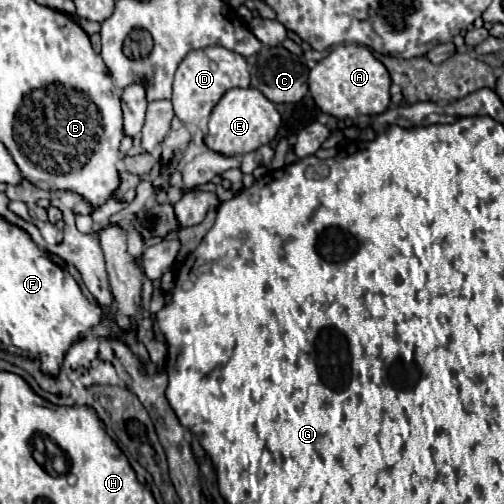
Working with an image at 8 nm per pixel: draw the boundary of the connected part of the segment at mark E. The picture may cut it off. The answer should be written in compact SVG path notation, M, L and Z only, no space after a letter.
M232 88L224 94L224 100L220 100L220 104L216 104L216 108L212 110L206 146L226 156L246 154L264 144L270 144L278 128L280 128L280 114L258 88Z

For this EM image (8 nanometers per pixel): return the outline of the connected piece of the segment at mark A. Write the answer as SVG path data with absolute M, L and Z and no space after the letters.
M336 46L322 58L308 76L308 86L316 106L340 120L354 120L358 114L382 114L390 104L390 74L366 46Z

